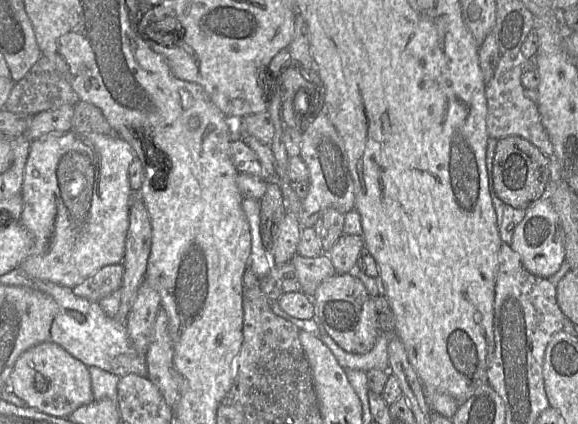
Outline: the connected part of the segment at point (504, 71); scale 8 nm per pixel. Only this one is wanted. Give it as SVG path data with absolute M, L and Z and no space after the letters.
M500 56L493 77L485 85L488 135L497 140L508 136L519 136L532 143L545 156L553 156L554 148L541 123L538 106L524 96L524 87L521 83L523 71L524 61L520 57Z

